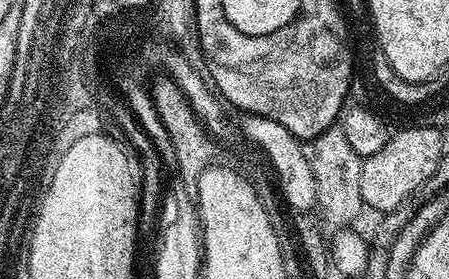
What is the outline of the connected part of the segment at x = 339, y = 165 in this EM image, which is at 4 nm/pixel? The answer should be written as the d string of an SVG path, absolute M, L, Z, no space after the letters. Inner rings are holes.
M336 123L323 134L308 140L305 145L305 152L309 159L309 167L313 171L313 179L317 183L317 213L320 213L322 220L328 225L335 225L336 230L346 230L354 226L356 219L361 213L361 202L359 199L359 167L361 158L353 147L349 147L345 139L345 131L342 124Z

